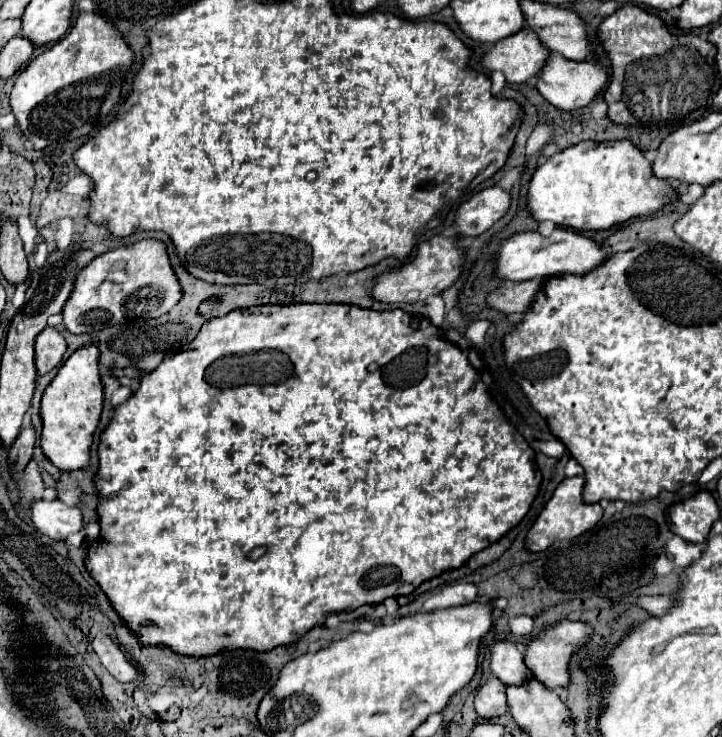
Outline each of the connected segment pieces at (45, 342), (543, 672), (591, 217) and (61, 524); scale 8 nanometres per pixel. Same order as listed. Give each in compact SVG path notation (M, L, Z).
M45 327L43 333L35 341L35 365L37 373L45 375L53 367L57 367L67 351L67 343L63 335L55 327Z
M561 621L555 627L549 627L547 631L543 631L535 641L531 641L527 645L527 653L525 653L525 663L527 667L533 671L533 675L537 677L537 681L545 683L547 689L565 689L571 683L571 673L569 673L569 663L573 659L573 655L579 653L579 649L583 649L591 637L593 637L593 627L589 623L583 621Z
M629 139L613 141L613 143L577 143L567 147L553 157L549 157L531 177L529 183L529 209L537 221L553 221L559 227L571 227L577 231L597 231L609 229L613 225L625 223L631 217L647 217L661 211L665 205L677 199L677 189L671 181L661 181L653 175L651 161L645 153L635 147Z
M59 499L35 501L31 507L31 519L43 535L55 541L63 541L71 533L77 533L85 527L79 507L67 507Z

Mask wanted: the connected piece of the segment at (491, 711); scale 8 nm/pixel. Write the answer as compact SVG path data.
M489 677L489 681L479 689L475 697L475 711L481 719L497 719L507 713L507 697L505 697L505 685L497 677Z

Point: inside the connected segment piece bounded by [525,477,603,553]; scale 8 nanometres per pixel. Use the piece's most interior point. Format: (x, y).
(566, 516)

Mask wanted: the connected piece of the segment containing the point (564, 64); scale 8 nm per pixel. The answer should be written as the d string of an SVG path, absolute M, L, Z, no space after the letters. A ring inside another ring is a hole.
M553 53L549 57L547 65L543 67L541 75L539 75L537 89L551 105L555 105L563 111L573 111L573 109L587 107L597 97L597 93L607 85L607 81L609 81L609 73L607 73L607 67L603 63L597 63L597 61L569 61L565 57L561 57L559 53Z

